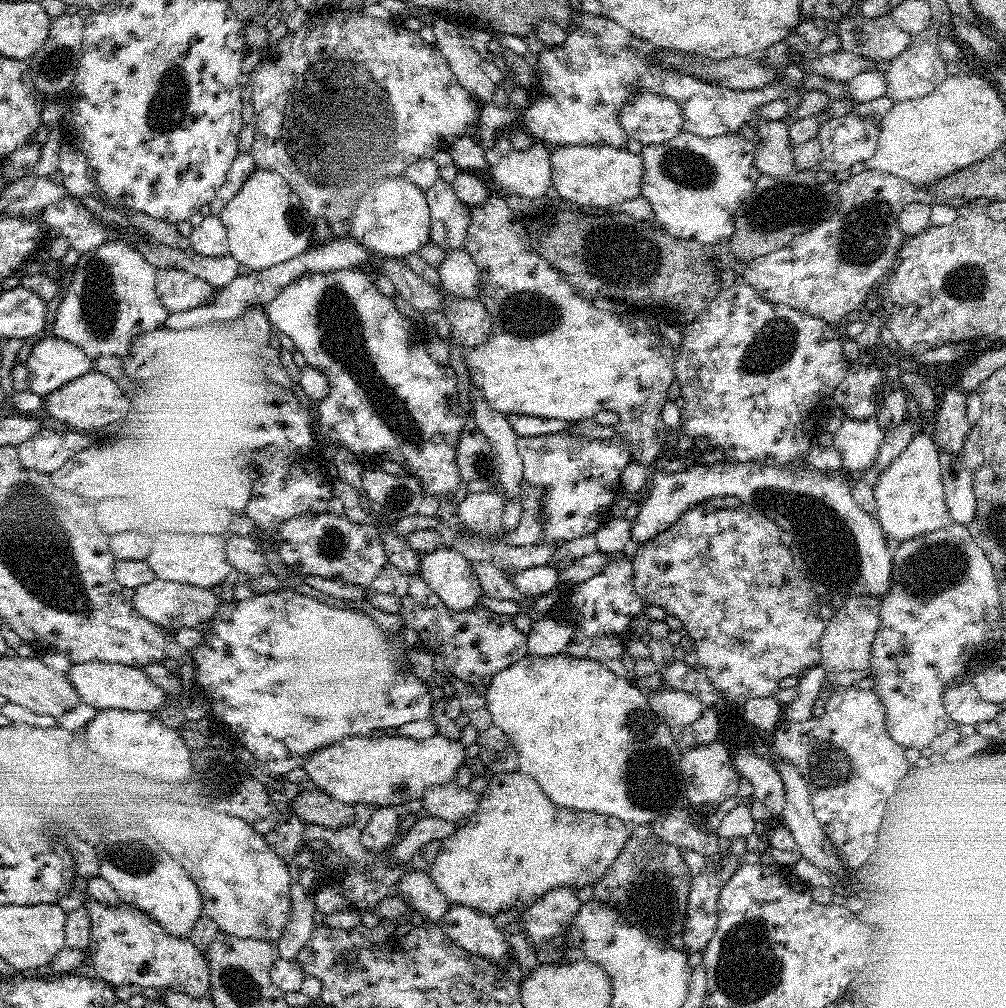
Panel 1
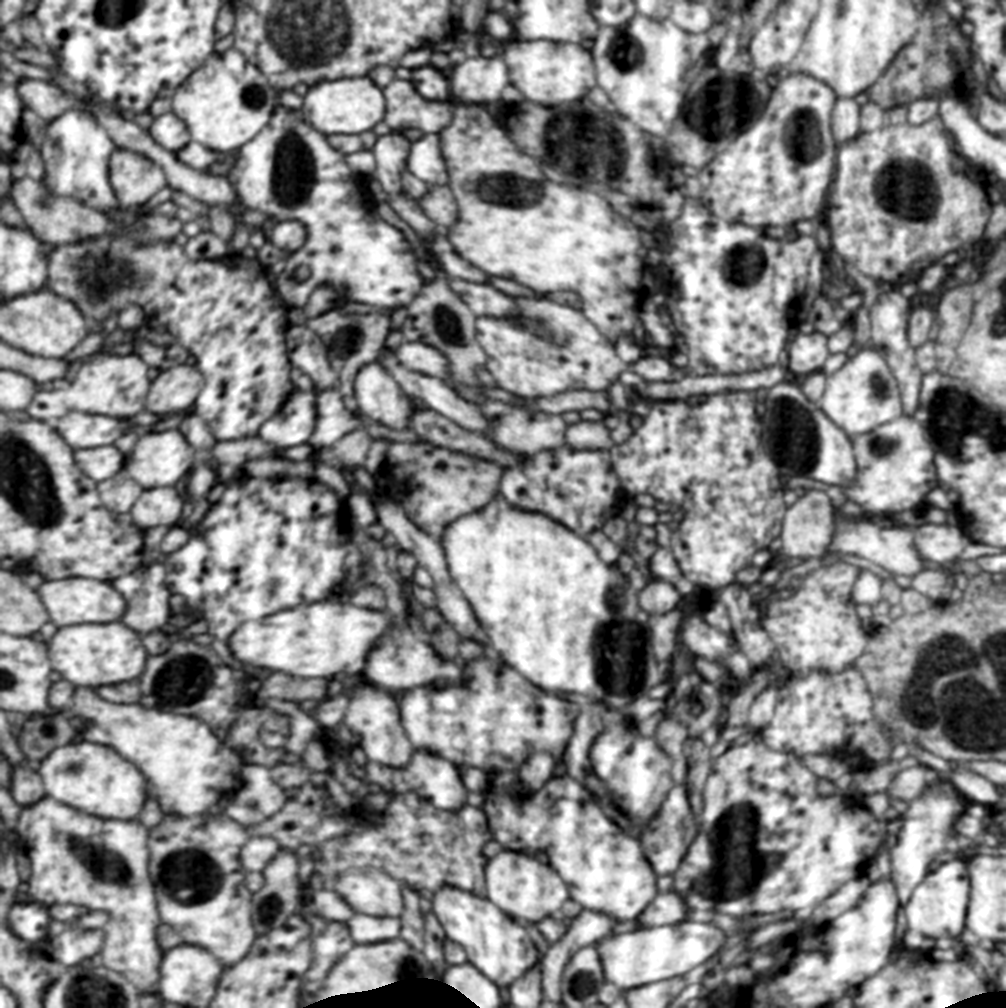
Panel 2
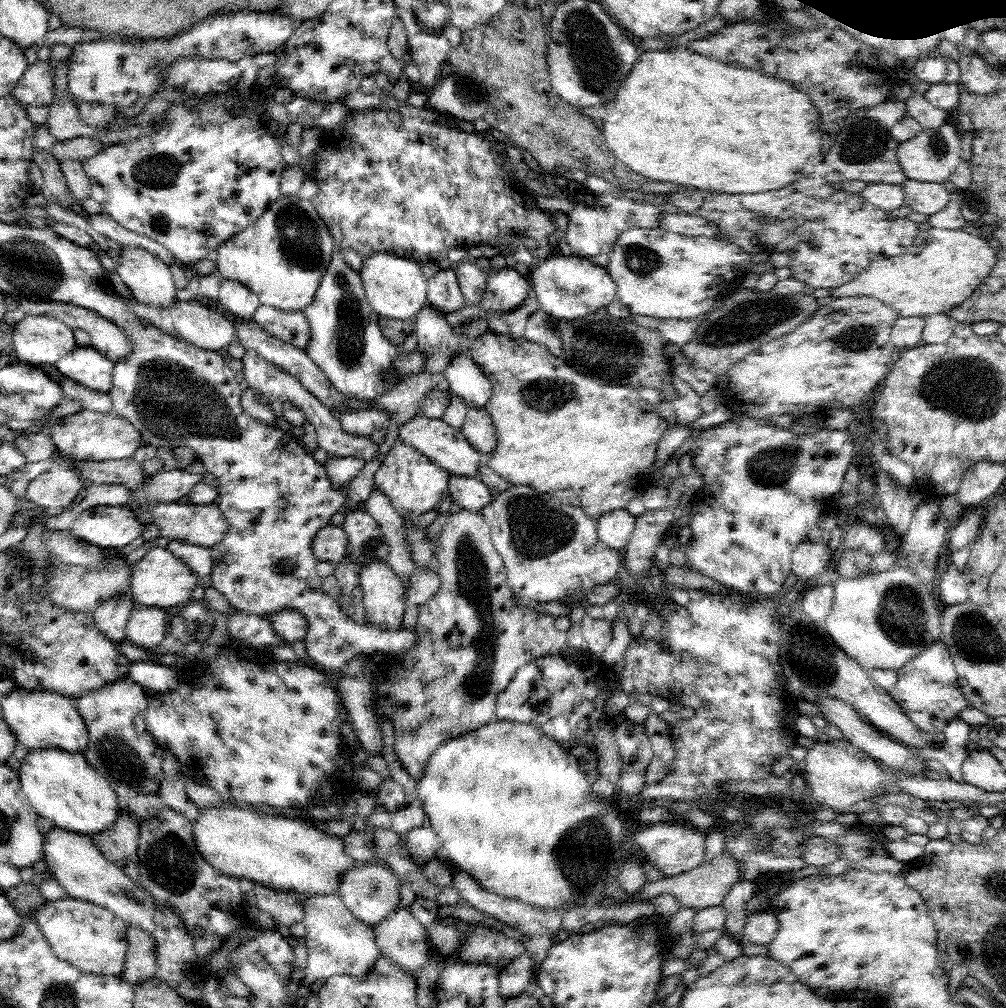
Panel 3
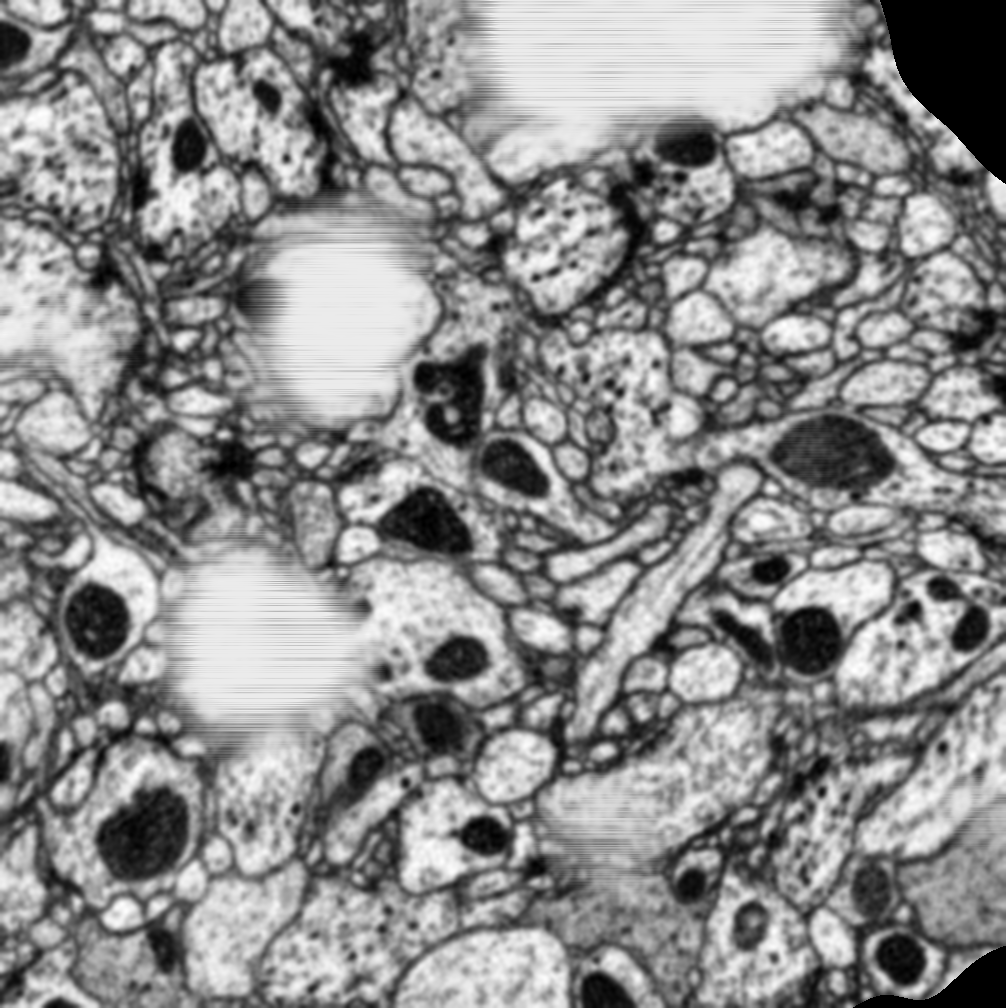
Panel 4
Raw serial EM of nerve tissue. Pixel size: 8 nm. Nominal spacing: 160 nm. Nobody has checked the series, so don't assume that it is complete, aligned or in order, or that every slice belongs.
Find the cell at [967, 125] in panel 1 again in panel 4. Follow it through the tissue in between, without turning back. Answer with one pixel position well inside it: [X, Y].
[224, 932]

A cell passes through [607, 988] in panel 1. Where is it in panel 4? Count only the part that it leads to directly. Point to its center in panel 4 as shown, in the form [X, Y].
[244, 18]

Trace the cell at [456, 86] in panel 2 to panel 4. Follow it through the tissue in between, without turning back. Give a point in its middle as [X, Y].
[644, 616]

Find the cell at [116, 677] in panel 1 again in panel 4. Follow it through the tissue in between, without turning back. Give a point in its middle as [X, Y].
[780, 146]

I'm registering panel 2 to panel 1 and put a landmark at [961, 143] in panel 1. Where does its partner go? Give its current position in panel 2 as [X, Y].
[882, 29]

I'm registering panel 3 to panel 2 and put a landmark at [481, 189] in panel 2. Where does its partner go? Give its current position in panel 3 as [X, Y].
[505, 392]

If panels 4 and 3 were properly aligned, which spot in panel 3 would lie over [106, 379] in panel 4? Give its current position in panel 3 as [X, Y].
[776, 810]

